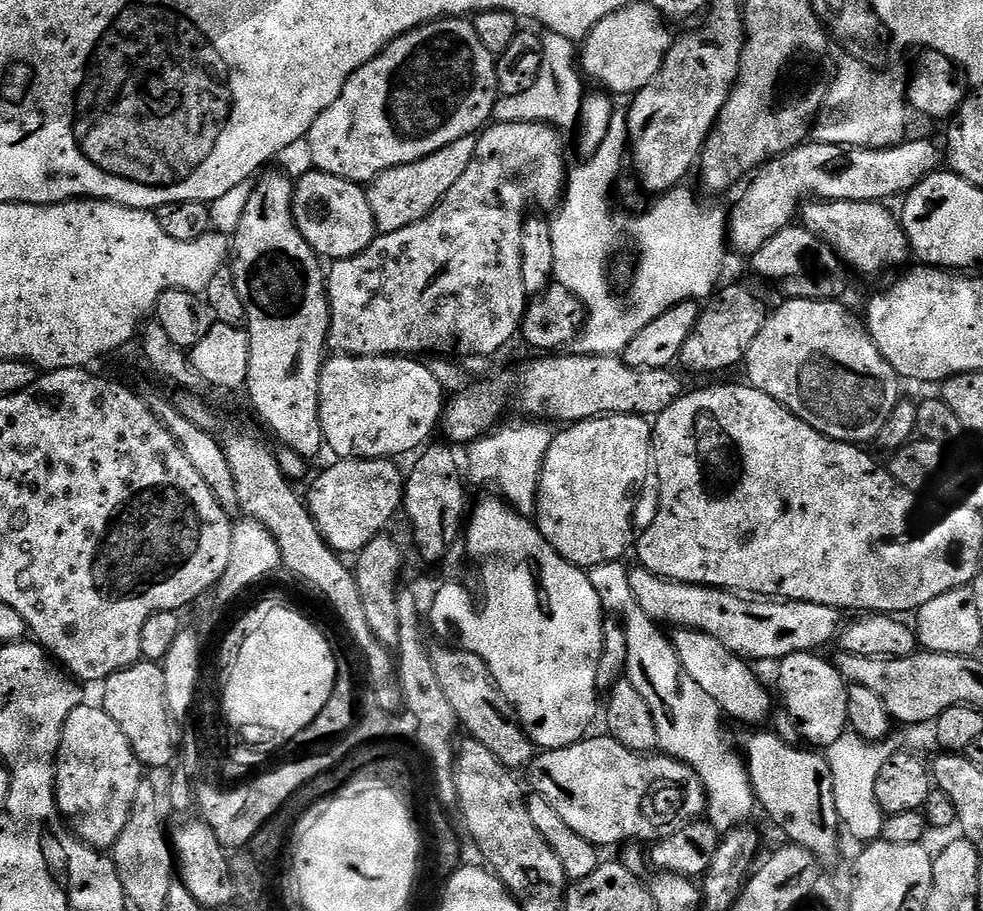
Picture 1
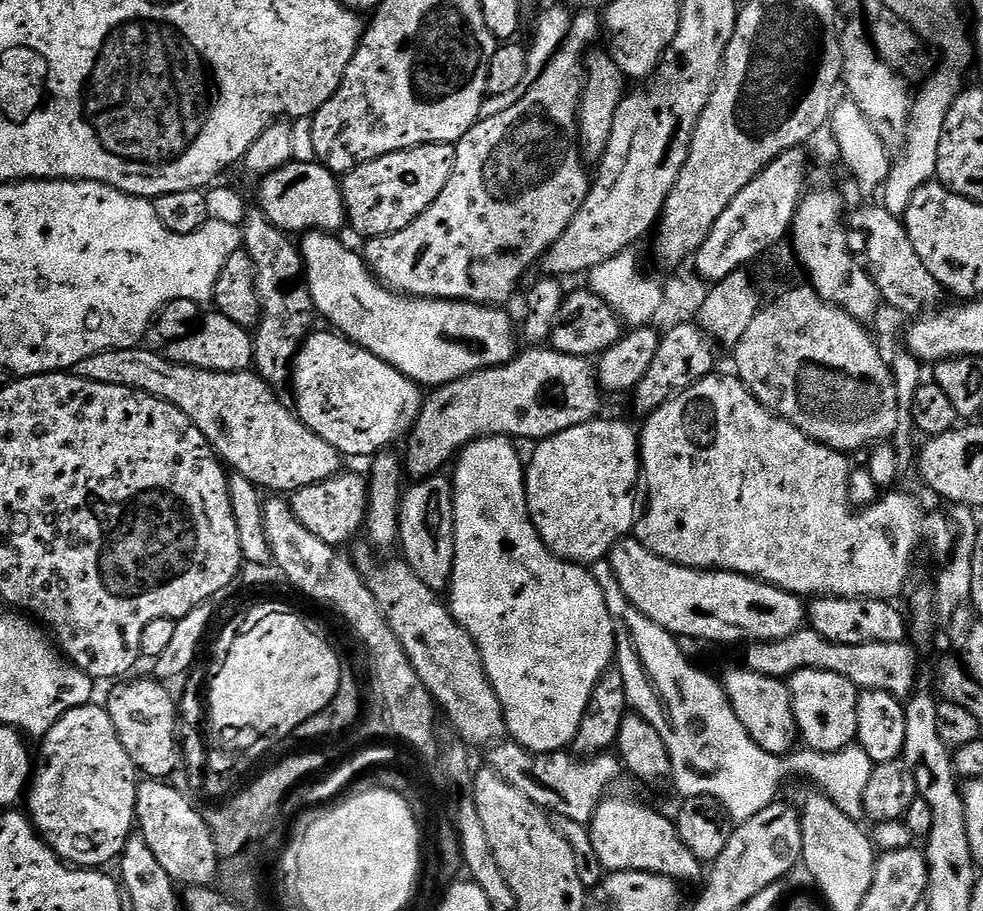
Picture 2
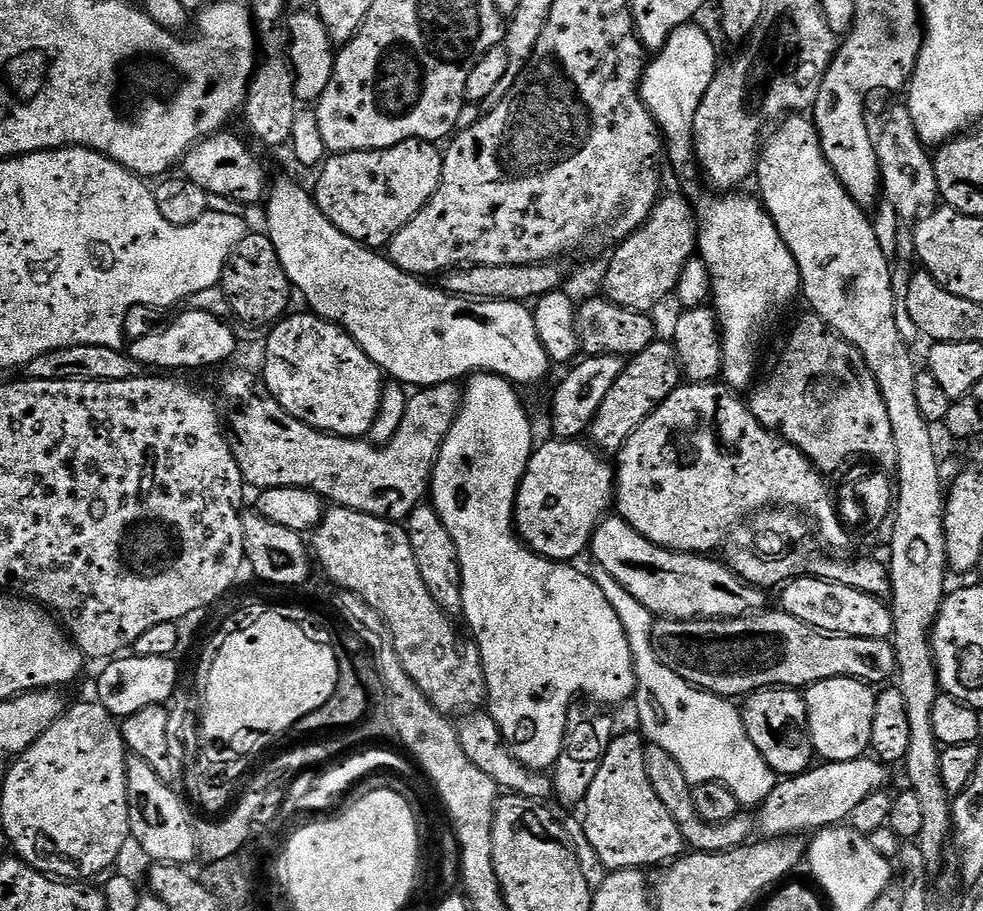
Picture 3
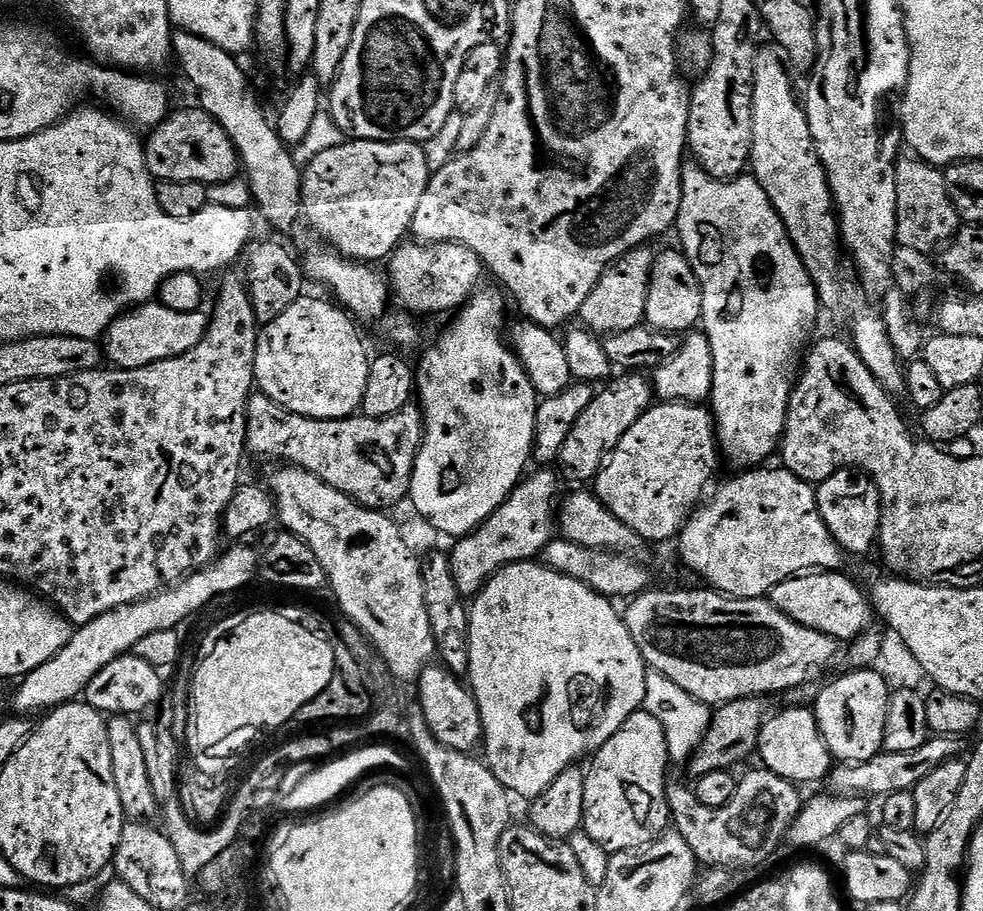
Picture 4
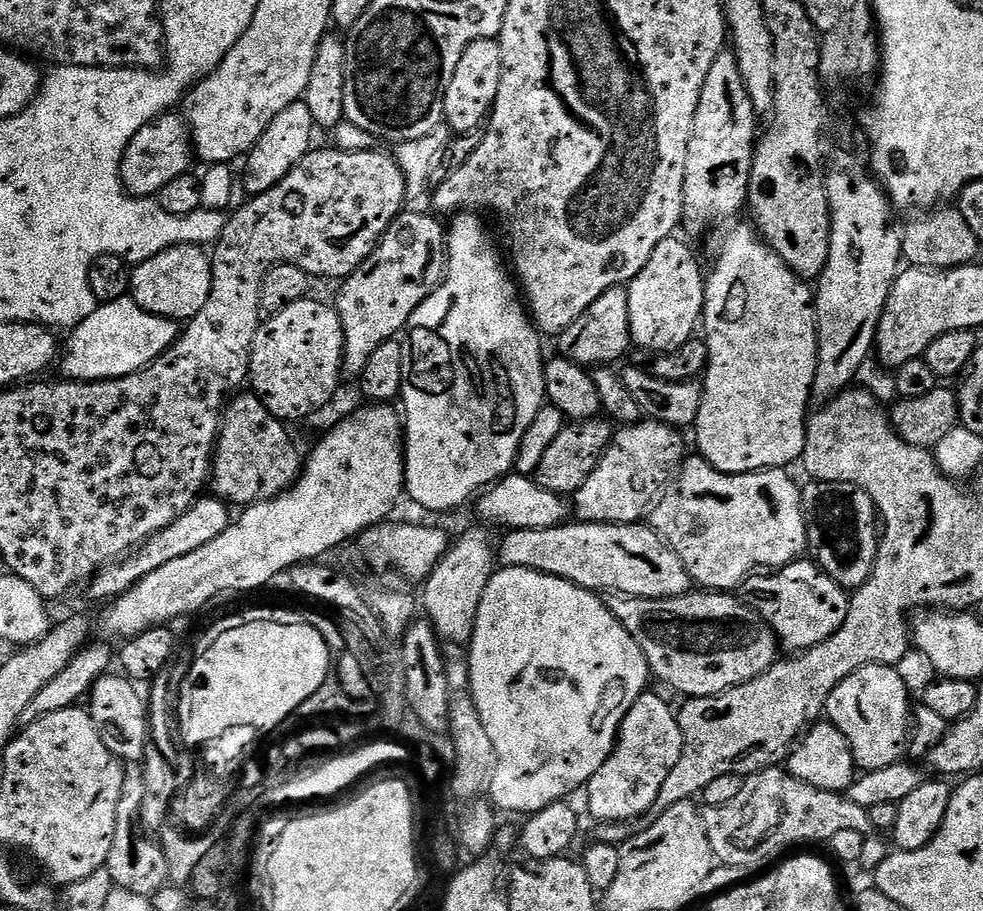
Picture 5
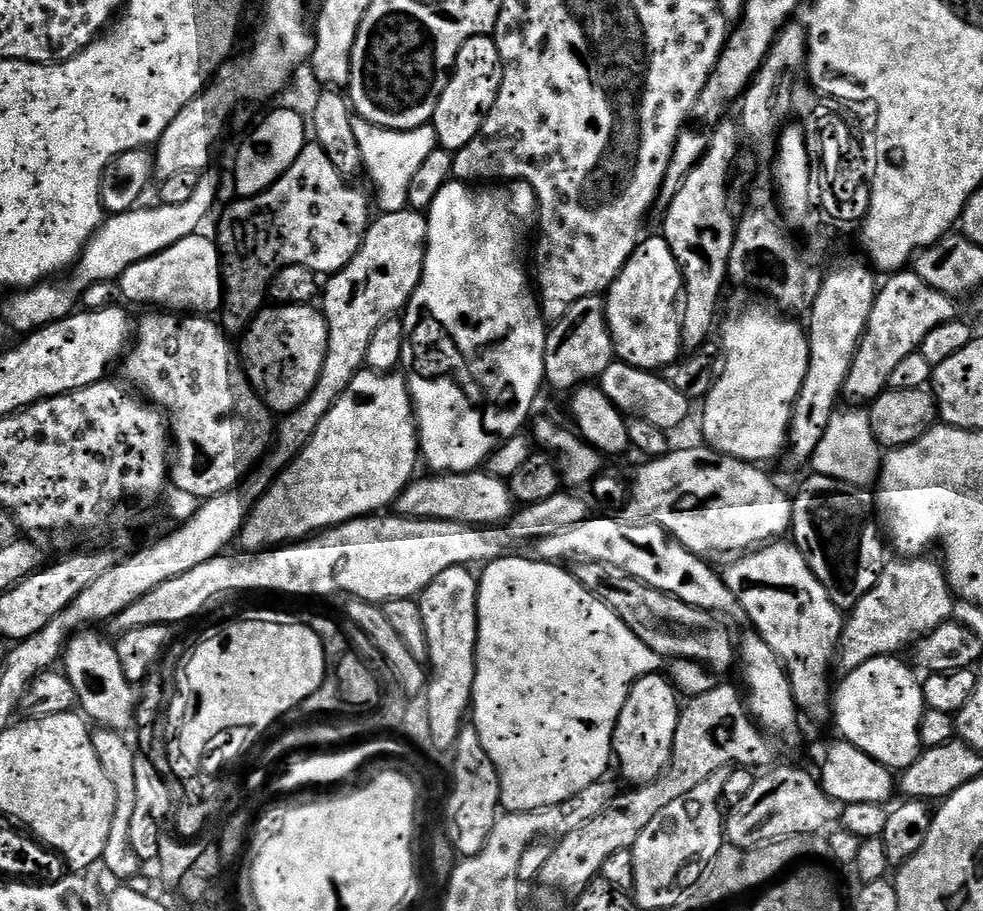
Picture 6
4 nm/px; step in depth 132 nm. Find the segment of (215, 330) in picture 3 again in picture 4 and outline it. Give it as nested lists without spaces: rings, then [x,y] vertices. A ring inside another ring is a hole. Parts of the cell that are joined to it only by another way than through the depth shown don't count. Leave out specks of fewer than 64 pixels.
[[[161,302],[133,307],[117,316],[102,337],[107,363],[120,370],[141,368],[171,356],[186,354],[186,350],[194,350],[194,346],[202,342],[208,329],[208,321],[209,317],[203,311],[179,313],[178,310],[168,309]]]

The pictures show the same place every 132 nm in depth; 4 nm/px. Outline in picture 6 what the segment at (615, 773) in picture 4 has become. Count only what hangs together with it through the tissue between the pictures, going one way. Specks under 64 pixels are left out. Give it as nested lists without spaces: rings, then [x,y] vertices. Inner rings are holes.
[[[664,674],[643,676],[633,682],[632,688],[628,691],[626,706],[618,714],[618,722],[612,739],[612,755],[615,767],[620,767],[620,776],[625,780],[625,785],[641,786],[654,782],[668,769],[672,760],[672,747],[674,746],[674,734],[678,730],[680,721],[681,701],[676,701],[678,692],[673,687],[671,679]]]

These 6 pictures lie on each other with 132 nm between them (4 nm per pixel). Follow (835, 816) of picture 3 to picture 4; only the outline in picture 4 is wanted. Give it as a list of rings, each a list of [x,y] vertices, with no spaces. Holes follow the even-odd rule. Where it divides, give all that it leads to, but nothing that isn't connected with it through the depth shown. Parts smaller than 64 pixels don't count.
[[[936,736],[929,738],[918,750],[913,752],[885,752],[881,751],[879,756],[870,758],[861,764],[841,763],[833,767],[830,775],[827,777],[826,784],[829,784],[831,791],[838,796],[859,796],[869,798],[868,796],[877,796],[883,798],[894,794],[898,790],[912,791],[938,766],[942,766],[947,760],[955,760],[961,755],[959,739],[951,736]]]

